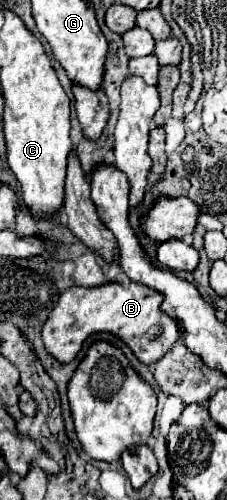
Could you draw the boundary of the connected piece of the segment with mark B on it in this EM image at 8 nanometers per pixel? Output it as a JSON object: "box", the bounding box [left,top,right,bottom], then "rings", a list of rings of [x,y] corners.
{"box":[42,282,180,364],"rings":[[[106,282],[92,288],[72,286],[60,294],[58,304],[54,306],[48,320],[42,326],[44,346],[60,362],[70,362],[80,352],[82,342],[90,334],[114,332],[132,348],[140,362],[144,364],[158,362],[180,340],[178,322],[164,314],[160,308],[162,298],[164,296],[160,292],[144,284],[138,286],[136,282],[132,282],[132,286],[128,288],[124,288],[118,282]]]}

